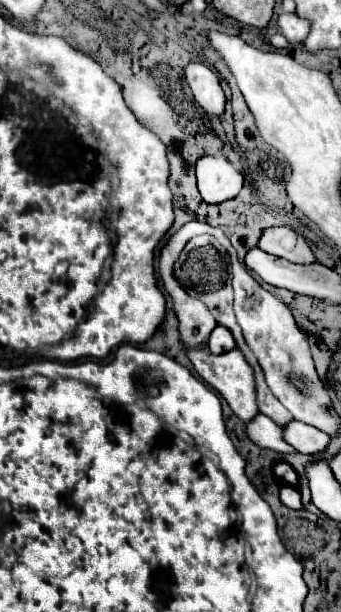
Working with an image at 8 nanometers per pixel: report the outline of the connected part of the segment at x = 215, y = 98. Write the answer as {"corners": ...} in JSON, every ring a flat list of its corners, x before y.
{"corners":[[190,62,184,68,184,74,186,74,186,82,188,82,196,102,206,112,222,114,224,106,226,106,226,96,218,82,218,74,202,62]]}

